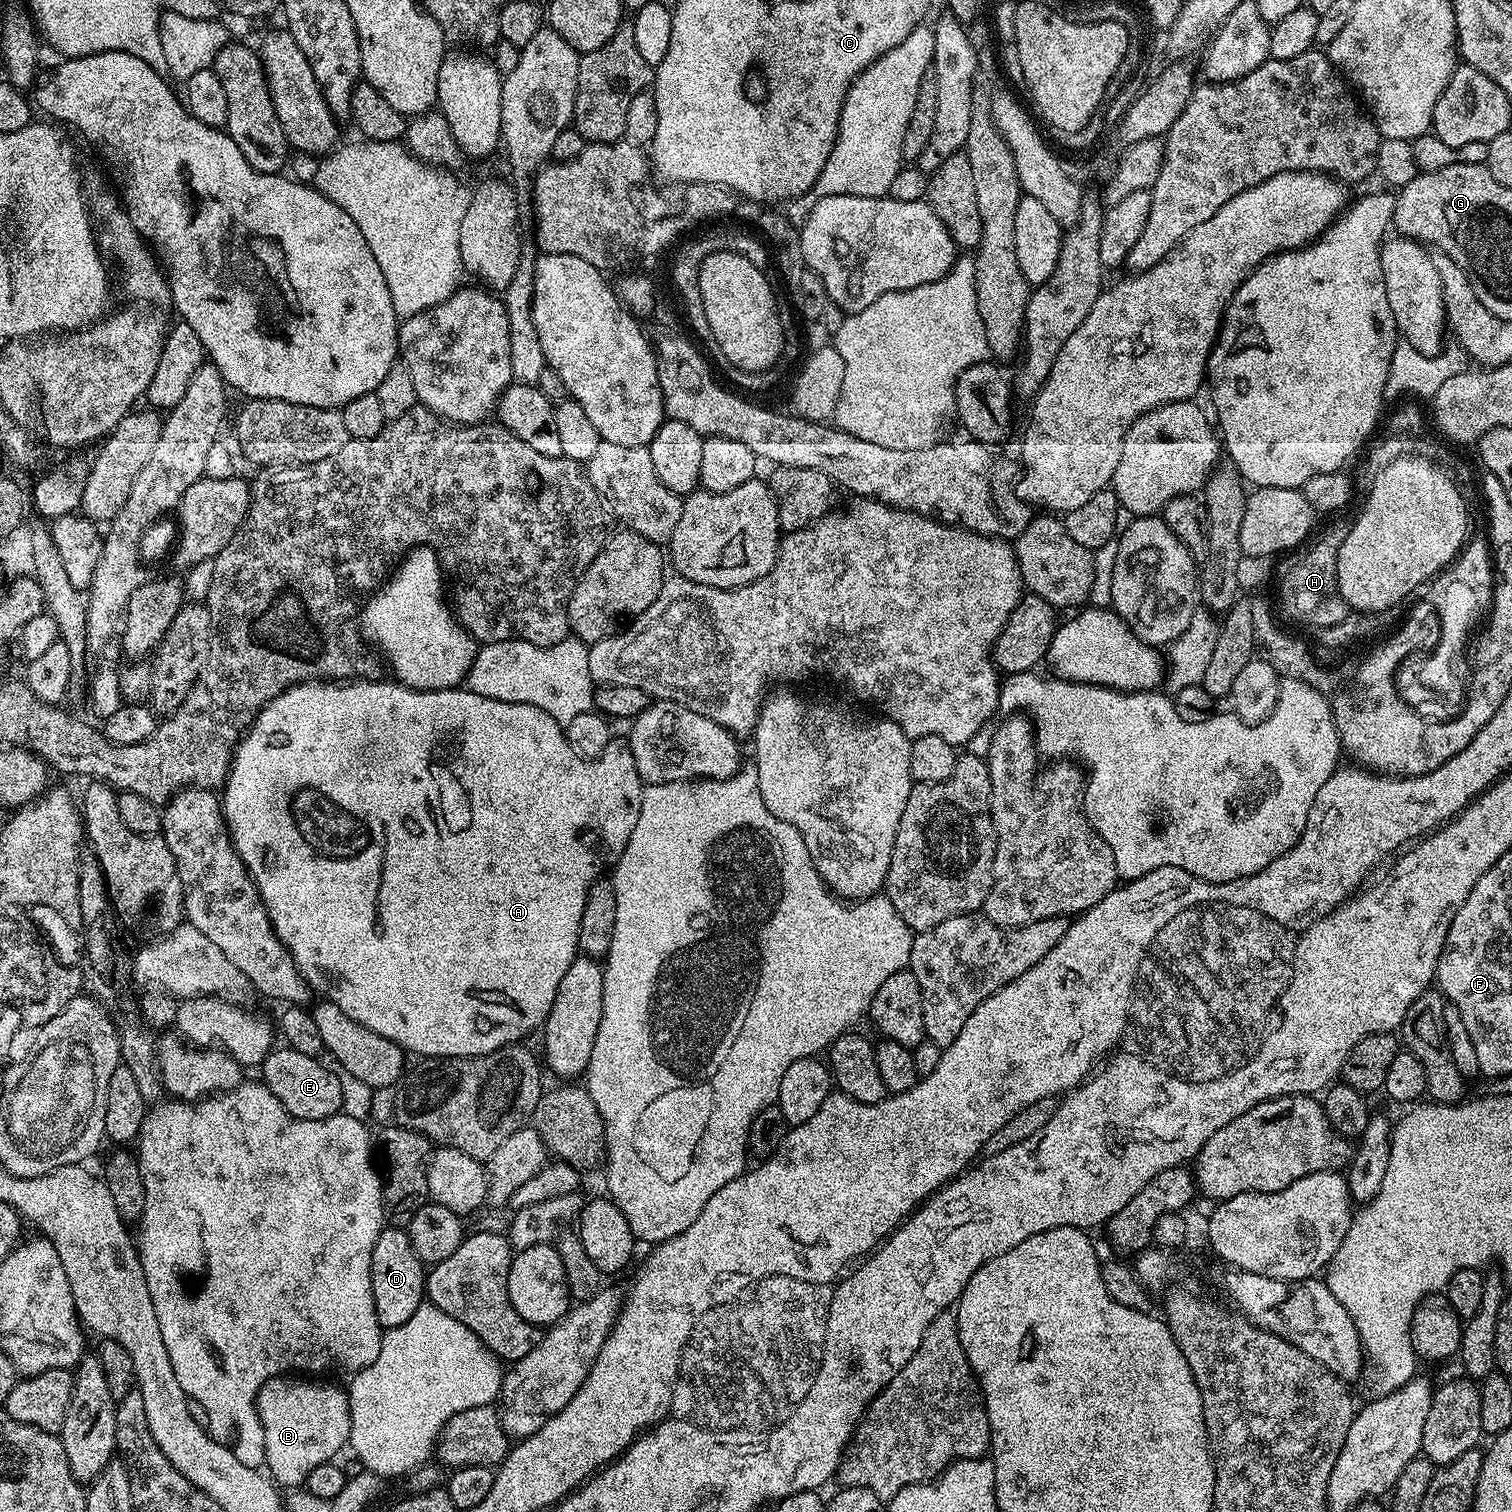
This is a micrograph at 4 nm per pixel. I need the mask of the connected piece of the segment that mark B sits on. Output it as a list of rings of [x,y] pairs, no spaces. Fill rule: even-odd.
[[[277,1378],[267,1380],[262,1386],[262,1390],[256,1399],[256,1413],[258,1414],[262,1426],[264,1427],[264,1464],[269,1477],[277,1485],[283,1486],[285,1489],[299,1489],[301,1485],[307,1481],[310,1470],[314,1470],[314,1466],[322,1466],[337,1459],[336,1455],[340,1451],[345,1451],[348,1444],[348,1435],[350,1434],[350,1402],[348,1401],[348,1393],[343,1387],[339,1388],[336,1384],[323,1384],[320,1378]]]

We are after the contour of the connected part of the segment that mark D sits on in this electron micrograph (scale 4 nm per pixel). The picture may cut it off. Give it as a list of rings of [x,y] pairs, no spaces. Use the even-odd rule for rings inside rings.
[[[388,1226],[378,1234],[372,1255],[372,1293],[374,1310],[381,1329],[402,1326],[426,1300],[426,1265],[414,1254],[407,1231],[400,1226]]]

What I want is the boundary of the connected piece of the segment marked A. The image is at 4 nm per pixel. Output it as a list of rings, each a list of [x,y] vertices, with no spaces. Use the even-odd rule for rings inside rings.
[[[387,679],[365,680],[355,682],[309,682],[296,684],[282,694],[278,694],[257,716],[252,717],[246,734],[240,737],[236,751],[232,753],[232,768],[228,771],[228,781],[222,789],[222,807],[224,820],[232,833],[232,844],[236,853],[247,866],[277,938],[288,947],[288,953],[294,958],[298,970],[308,981],[308,987],[313,990],[321,988],[327,999],[342,1010],[354,1022],[374,1030],[374,1034],[382,1034],[382,1038],[390,1038],[405,1053],[417,1052],[420,1058],[435,1058],[437,1056],[485,1056],[509,1044],[520,1044],[523,1036],[532,1031],[543,1029],[548,1020],[550,1006],[554,1006],[554,998],[558,994],[558,985],[566,970],[570,970],[570,962],[574,962],[580,952],[580,927],[582,926],[582,910],[586,906],[588,891],[595,880],[601,879],[609,870],[615,869],[622,858],[622,850],[626,850],[626,842],[630,842],[630,834],[634,834],[634,826],[638,823],[638,814],[642,810],[642,794],[645,783],[638,774],[638,766],[634,766],[634,754],[630,750],[627,739],[614,738],[606,746],[606,750],[597,760],[584,760],[574,750],[568,741],[567,731],[557,720],[550,718],[546,710],[538,710],[538,706],[530,706],[522,702],[498,702],[494,698],[482,698],[482,694],[469,692],[467,687],[457,686],[446,690],[430,690],[423,692],[417,688],[408,688],[399,682],[387,684]]]

